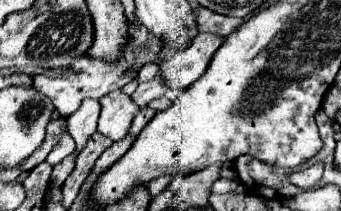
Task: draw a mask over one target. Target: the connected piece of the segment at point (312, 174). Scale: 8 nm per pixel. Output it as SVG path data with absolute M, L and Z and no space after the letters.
M316 162L314 166L310 168L304 168L304 170L298 170L298 172L292 172L288 174L288 182L290 184L296 184L300 188L312 188L316 186L316 182L320 180L324 170L324 162Z

